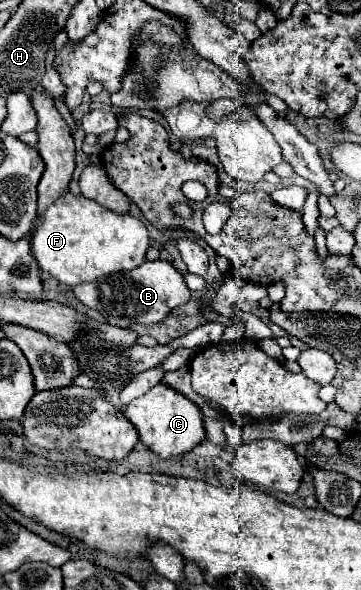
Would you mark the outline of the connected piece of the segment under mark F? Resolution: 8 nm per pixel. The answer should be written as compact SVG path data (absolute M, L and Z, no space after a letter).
M73 194L57 198L45 210L43 222L29 240L39 268L69 286L95 282L101 276L121 270L133 270L145 262L149 248L149 234L141 220L129 214L113 214L89 198Z

